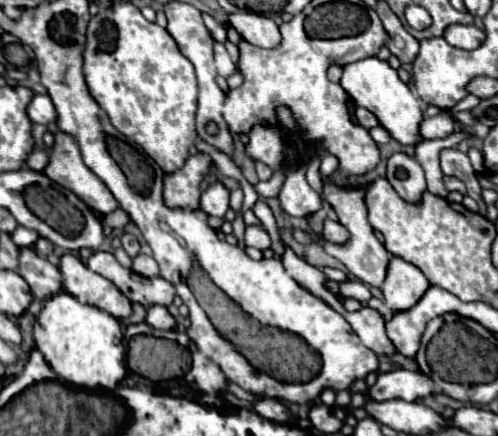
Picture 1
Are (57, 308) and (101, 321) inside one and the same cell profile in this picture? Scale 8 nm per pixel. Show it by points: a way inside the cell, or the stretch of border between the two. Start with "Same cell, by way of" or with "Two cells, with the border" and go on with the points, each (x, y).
Same cell, by way of (75, 319)

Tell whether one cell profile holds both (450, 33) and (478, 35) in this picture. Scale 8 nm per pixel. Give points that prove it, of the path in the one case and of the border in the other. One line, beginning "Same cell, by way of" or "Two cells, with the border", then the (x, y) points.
Same cell, by way of (464, 31)

